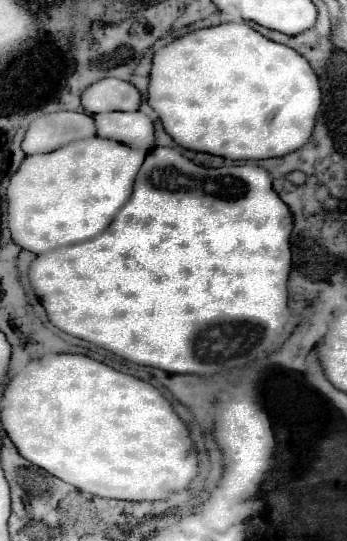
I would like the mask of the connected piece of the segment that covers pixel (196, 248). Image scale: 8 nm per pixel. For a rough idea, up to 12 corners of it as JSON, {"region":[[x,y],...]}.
{"region":[[153,148],[93,240],[39,254],[59,330],[213,374],[285,326],[293,218],[261,166]]}

